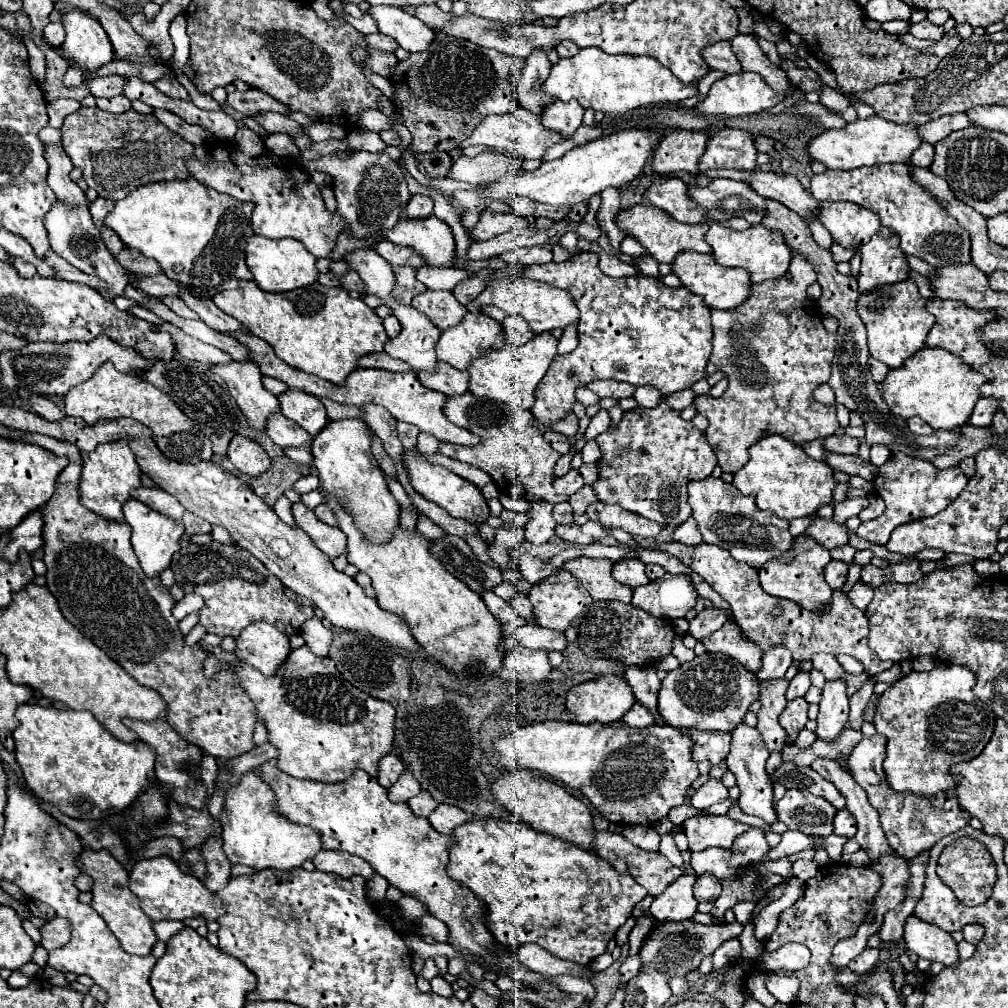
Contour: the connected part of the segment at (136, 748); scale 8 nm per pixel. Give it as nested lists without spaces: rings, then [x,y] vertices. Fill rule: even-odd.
[[[20,705],[16,717],[20,725],[14,731],[14,755],[26,785],[36,797],[52,803],[64,815],[104,819],[104,815],[122,813],[132,807],[148,785],[156,757],[152,747],[140,739],[132,743],[118,741],[90,711]]]

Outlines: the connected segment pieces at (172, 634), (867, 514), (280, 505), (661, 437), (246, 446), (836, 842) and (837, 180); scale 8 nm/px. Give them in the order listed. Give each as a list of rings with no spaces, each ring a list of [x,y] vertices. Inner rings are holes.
[[[58,485],[56,487],[56,493],[52,495],[52,499],[42,507],[42,513],[44,513],[44,519],[46,519],[46,525],[44,525],[44,563],[48,567],[48,573],[46,573],[46,581],[48,581],[48,589],[50,593],[58,599],[58,605],[62,609],[62,615],[74,625],[78,627],[82,633],[86,633],[86,637],[98,645],[100,649],[104,649],[104,653],[108,657],[112,657],[120,667],[124,667],[128,671],[130,677],[134,677],[140,685],[144,687],[150,687],[154,689],[156,693],[160,693],[160,697],[166,701],[168,709],[166,709],[166,721],[174,727],[174,731],[178,731],[186,741],[198,745],[206,755],[212,755],[220,761],[230,761],[232,757],[238,757],[246,751],[250,751],[254,747],[254,725],[256,725],[256,707],[252,703],[252,699],[244,693],[242,685],[236,683],[236,673],[232,673],[232,669],[222,669],[220,673],[216,673],[214,677],[206,677],[204,675],[204,659],[206,659],[206,651],[204,649],[196,649],[196,647],[190,647],[186,641],[184,641],[184,635],[180,633],[178,629],[178,621],[174,619],[172,615],[172,607],[176,605],[176,601],[172,599],[168,587],[162,585],[160,577],[146,577],[144,571],[140,569],[140,563],[134,555],[134,549],[130,545],[130,525],[122,525],[118,521],[108,521],[104,517],[98,517],[96,513],[92,513],[90,509],[86,509],[84,505],[80,505],[80,497],[78,497],[78,485]]]
[[[870,495],[870,505],[858,515],[862,521],[870,521],[870,519],[876,519],[876,517],[880,517],[884,513],[884,501],[882,501],[882,497],[878,497],[878,495]]]
[[[280,495],[280,499],[278,499],[276,505],[274,505],[274,511],[276,511],[276,515],[278,515],[280,519],[284,519],[284,523],[296,525],[296,523],[294,523],[294,517],[292,517],[292,503],[286,499],[286,495]]]
[[[664,399],[652,407],[634,407],[624,411],[618,427],[596,437],[602,451],[598,459],[598,481],[592,485],[594,495],[602,503],[620,505],[660,525],[680,525],[692,509],[686,503],[688,483],[710,477],[718,459],[692,421],[684,421],[680,411],[672,409]]]
[[[234,435],[228,445],[228,459],[238,471],[250,477],[258,477],[270,467],[270,457],[266,451],[254,439],[244,435]]]
[[[828,835],[828,837],[824,837],[822,841],[824,841],[824,847],[826,847],[830,859],[832,859],[832,861],[840,861],[840,859],[842,859],[842,847],[844,847],[844,843],[848,841],[848,837]]]
[[[900,163],[872,165],[852,171],[824,171],[812,177],[812,195],[818,201],[852,201],[874,211],[882,225],[896,229],[906,255],[920,257],[934,267],[970,263],[970,235],[936,201],[936,197],[912,179],[910,167]]]

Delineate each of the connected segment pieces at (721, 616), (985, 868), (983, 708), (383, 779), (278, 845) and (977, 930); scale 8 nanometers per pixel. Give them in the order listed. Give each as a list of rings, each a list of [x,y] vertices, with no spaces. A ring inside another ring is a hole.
[[[716,607],[704,609],[700,611],[692,621],[690,621],[690,633],[700,641],[704,639],[708,633],[714,633],[716,629],[720,629],[724,623],[728,621],[728,613]]]
[[[962,837],[948,845],[938,861],[938,877],[946,883],[960,903],[964,905],[980,905],[992,895],[992,887],[996,883],[996,865],[984,845],[972,841],[970,837]]]
[[[942,663],[928,673],[912,671],[904,675],[886,693],[880,695],[874,715],[874,727],[876,733],[886,737],[884,771],[894,791],[912,791],[924,797],[930,797],[938,791],[954,791],[954,777],[950,773],[950,765],[978,757],[978,753],[990,741],[996,725],[996,715],[992,713],[992,709],[972,693],[974,685],[976,675],[966,665],[962,667]]]
[[[390,753],[390,755],[386,755],[386,757],[380,759],[378,783],[380,783],[382,787],[386,787],[386,789],[392,787],[402,773],[404,773],[404,765],[402,765],[402,761],[400,761],[394,753]]]
[[[252,769],[240,777],[240,781],[228,789],[224,799],[224,809],[220,813],[224,853],[230,863],[248,865],[254,869],[278,869],[292,871],[298,869],[306,859],[312,859],[320,849],[320,833],[312,827],[296,825],[288,821],[276,809],[276,795],[270,785],[262,779],[260,769]]]
[[[969,924],[966,925],[963,929],[964,940],[972,943],[973,945],[977,945],[984,936],[984,928],[978,924]]]

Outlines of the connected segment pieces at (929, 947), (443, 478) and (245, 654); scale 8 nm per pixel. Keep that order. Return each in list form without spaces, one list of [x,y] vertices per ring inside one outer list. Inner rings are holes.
[[[908,917],[904,927],[906,949],[918,953],[918,957],[928,961],[938,961],[944,967],[956,967],[960,963],[956,941],[950,933],[936,925],[928,925],[918,917]]]
[[[416,449],[406,453],[404,455],[406,459],[406,469],[410,473],[410,481],[412,481],[412,487],[426,499],[434,501],[436,505],[440,505],[442,509],[446,509],[452,517],[460,517],[460,519],[466,519],[470,523],[484,523],[488,517],[490,517],[490,509],[488,509],[488,503],[484,499],[484,495],[480,493],[480,489],[476,485],[472,485],[470,481],[454,475],[452,471],[440,467],[440,465],[432,465],[428,463]]]
[[[252,623],[236,639],[236,655],[242,663],[262,671],[264,675],[276,675],[280,665],[290,655],[290,641],[274,625]]]

